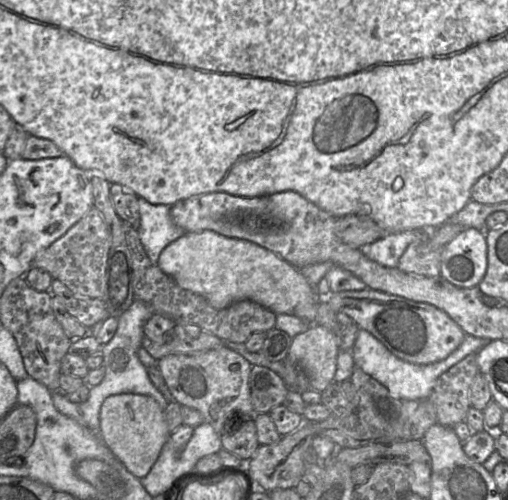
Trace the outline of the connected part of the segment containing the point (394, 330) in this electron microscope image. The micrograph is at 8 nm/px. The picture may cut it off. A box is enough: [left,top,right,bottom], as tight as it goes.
[323,287,466,364]

